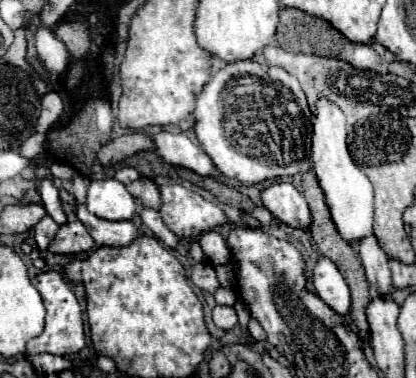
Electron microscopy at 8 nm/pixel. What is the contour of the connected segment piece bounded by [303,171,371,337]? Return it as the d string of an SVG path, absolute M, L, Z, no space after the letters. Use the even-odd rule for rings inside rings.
M309 171L309 173L303 175L303 195L305 195L305 199L307 199L307 203L309 203L309 209L311 209L311 225L309 225L309 229L311 229L313 241L315 241L315 245L317 245L319 253L325 255L325 257L329 257L329 259L337 265L337 269L341 271L341 275L345 277L345 281L347 281L347 285L349 285L349 289L351 289L351 311L349 311L349 315L351 315L353 323L357 325L361 337L367 337L367 335L369 335L369 325L367 325L365 309L367 309L367 305L369 305L369 301L371 301L371 289L369 289L369 283L367 283L367 279L365 279L363 265L361 265L361 261L357 259L357 253L353 251L353 247L351 247L347 241L343 241L343 239L339 237L339 233L337 233L337 229L335 229L335 225L333 225L333 221L331 221L329 209L327 209L327 205L325 205L325 197L323 197L323 193L321 193L321 187L317 185L317 179L315 179L313 171Z

